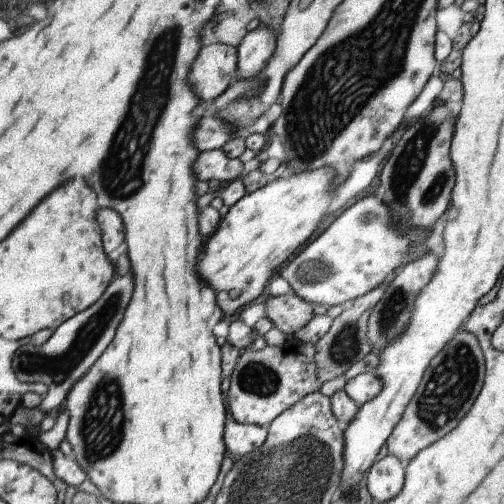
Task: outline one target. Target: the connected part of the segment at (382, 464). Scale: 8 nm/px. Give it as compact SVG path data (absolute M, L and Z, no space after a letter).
M391 454L375 462L365 480L365 488L374 503L387 502L397 496L404 484L404 468L405 464Z

